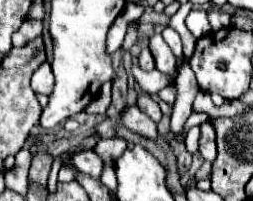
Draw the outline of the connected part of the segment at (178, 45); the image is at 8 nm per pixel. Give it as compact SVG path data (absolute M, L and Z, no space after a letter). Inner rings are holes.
M166 26L166 28L162 30L162 36L164 36L166 44L172 48L174 56L176 56L176 58L182 58L182 42L180 42L180 36L178 36L178 32Z

